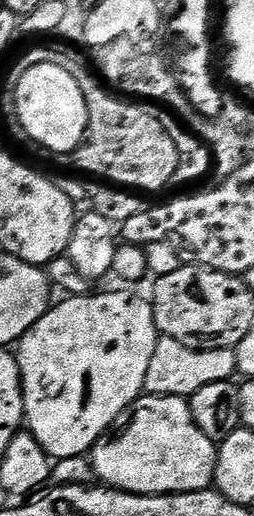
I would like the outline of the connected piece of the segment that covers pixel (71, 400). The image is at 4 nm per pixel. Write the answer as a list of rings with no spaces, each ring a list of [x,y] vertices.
[[[105,291],[102,295],[90,293],[87,295],[75,295],[62,298],[62,303],[50,306],[48,313],[41,318],[31,330],[16,344],[17,368],[21,374],[21,392],[25,398],[25,423],[28,434],[39,441],[39,445],[54,460],[75,457],[92,452],[93,446],[100,441],[116,423],[131,404],[140,399],[145,390],[145,378],[147,377],[147,365],[151,365],[151,357],[155,353],[155,345],[159,338],[159,332],[153,316],[153,304],[148,298],[140,299],[137,295],[128,295],[125,291]]]

